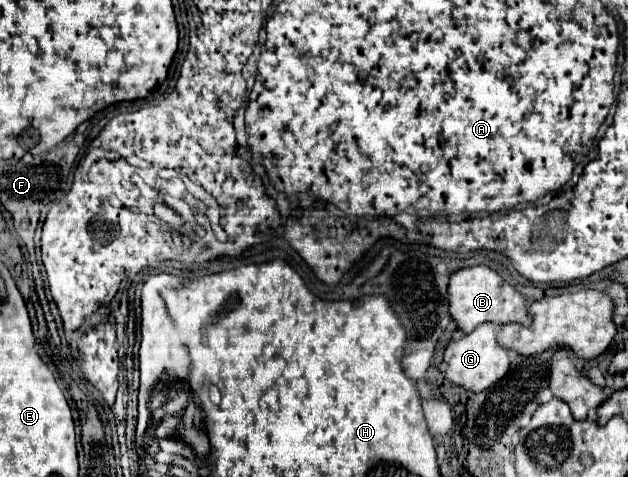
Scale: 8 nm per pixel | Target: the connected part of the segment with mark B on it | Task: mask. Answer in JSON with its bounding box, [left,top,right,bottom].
[449,265,531,333]

